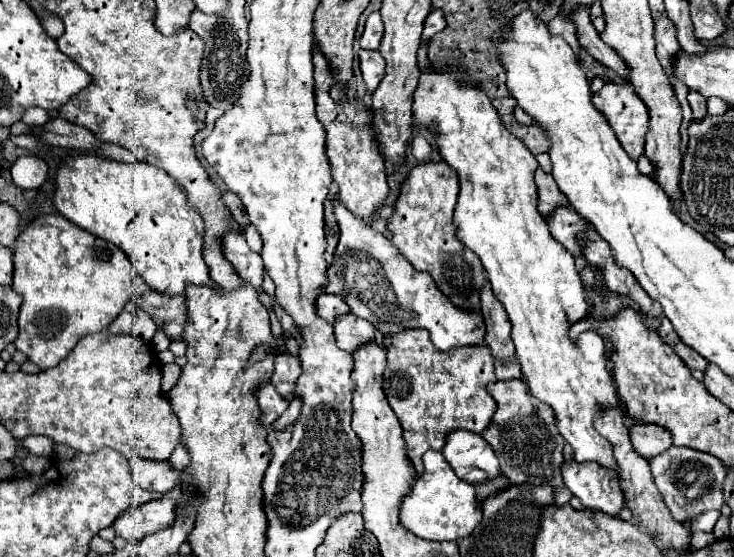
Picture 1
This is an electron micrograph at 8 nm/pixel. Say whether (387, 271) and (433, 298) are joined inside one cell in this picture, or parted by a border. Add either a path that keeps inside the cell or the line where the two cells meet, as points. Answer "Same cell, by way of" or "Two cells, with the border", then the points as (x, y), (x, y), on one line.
Same cell, by way of (421, 290), (428, 295)

